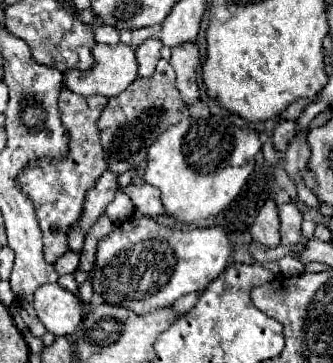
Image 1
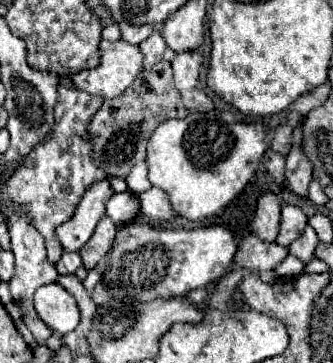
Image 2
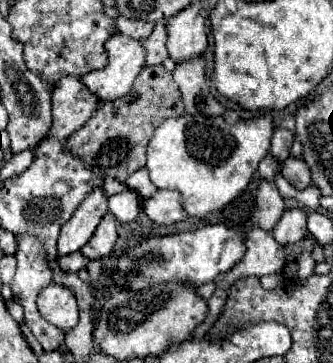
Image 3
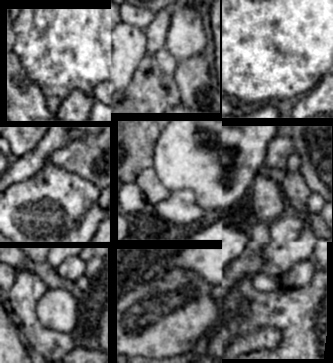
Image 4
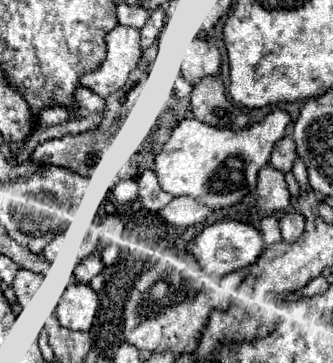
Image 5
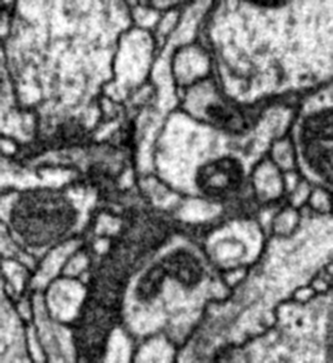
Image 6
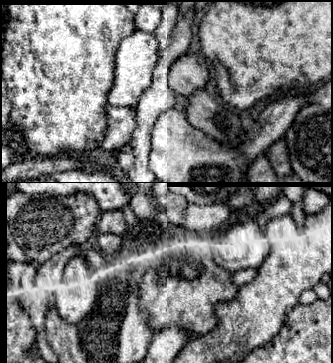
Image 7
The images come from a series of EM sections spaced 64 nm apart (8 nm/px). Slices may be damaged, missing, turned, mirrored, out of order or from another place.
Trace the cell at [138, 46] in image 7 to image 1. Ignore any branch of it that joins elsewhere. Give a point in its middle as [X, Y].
[115, 67]

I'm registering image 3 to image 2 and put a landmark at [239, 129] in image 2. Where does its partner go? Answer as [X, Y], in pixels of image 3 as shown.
[239, 129]

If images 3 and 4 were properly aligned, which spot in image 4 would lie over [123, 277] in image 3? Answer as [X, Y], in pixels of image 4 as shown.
[128, 284]

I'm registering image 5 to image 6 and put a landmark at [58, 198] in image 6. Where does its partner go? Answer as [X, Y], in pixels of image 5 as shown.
[47, 195]

